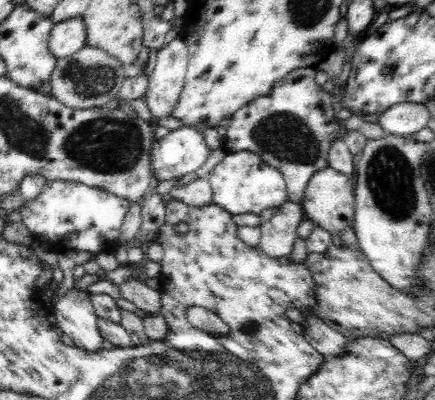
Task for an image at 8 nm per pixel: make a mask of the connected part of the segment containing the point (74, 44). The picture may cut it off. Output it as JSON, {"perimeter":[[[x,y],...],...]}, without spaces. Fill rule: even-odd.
{"perimeter":[[[82,17],[55,23],[51,30],[48,47],[51,55],[57,60],[67,58],[71,54],[86,47],[86,27]]]}

